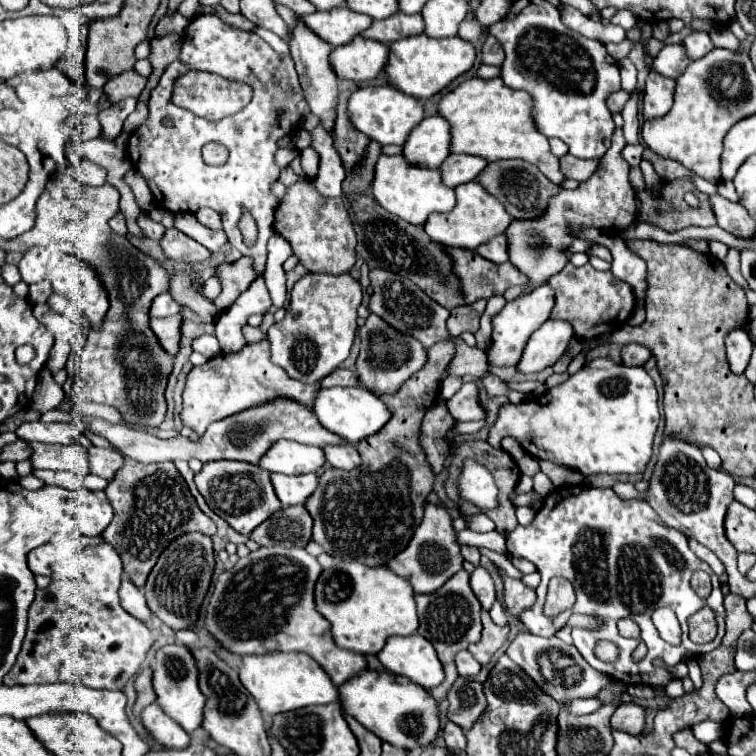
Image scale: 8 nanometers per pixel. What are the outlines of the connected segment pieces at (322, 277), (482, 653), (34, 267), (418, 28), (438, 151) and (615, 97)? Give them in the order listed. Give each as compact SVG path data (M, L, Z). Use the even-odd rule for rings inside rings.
M307 274L295 282L289 296L289 312L283 322L273 324L267 332L273 362L279 364L293 380L319 384L347 356L357 332L357 308L361 304L361 284L349 274Z
M485 610L481 612L481 618L483 618L483 636L481 636L481 640L477 644L469 646L469 652L485 666L491 660L491 656L505 644L507 634L509 634L509 626L507 624L497 626L491 620L489 612L485 612Z
M31 246L23 258L19 260L17 264L21 276L23 276L23 282L27 284L35 284L35 282L41 282L45 278L45 272L47 272L47 252L43 246Z
M397 12L385 20L375 20L371 24L371 28L367 28L363 32L365 38L371 38L371 40L379 40L379 42L385 42L385 44L391 44L391 42L397 42L401 38L407 38L407 36L415 36L415 34L421 34L425 30L425 24L423 24L423 16L421 14L405 14L405 12Z
M443 116L425 118L409 136L403 148L403 156L409 164L439 168L449 156L451 126Z
M619 90L619 92L615 92L615 94L611 94L611 96L607 98L607 108L609 108L611 112L621 112L627 100L629 100L629 92Z

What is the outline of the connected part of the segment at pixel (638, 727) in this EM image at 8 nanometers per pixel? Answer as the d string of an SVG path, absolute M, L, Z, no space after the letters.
M633 702L619 706L611 718L613 728L625 730L629 734L641 734L643 724L645 724L645 710Z

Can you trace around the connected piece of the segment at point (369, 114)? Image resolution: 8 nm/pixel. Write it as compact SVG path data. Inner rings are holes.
M365 86L351 94L349 98L349 116L357 130L367 134L371 140L377 140L379 144L403 144L411 130L425 118L423 104L397 90L395 86Z

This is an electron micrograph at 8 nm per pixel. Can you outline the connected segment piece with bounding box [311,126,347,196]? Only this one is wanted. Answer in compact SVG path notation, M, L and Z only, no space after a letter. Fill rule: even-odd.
M317 126L313 132L313 148L321 156L319 174L313 178L313 184L323 196L341 196L341 182L347 176L347 170L343 168L343 162L333 146L333 140L323 130L323 126Z

